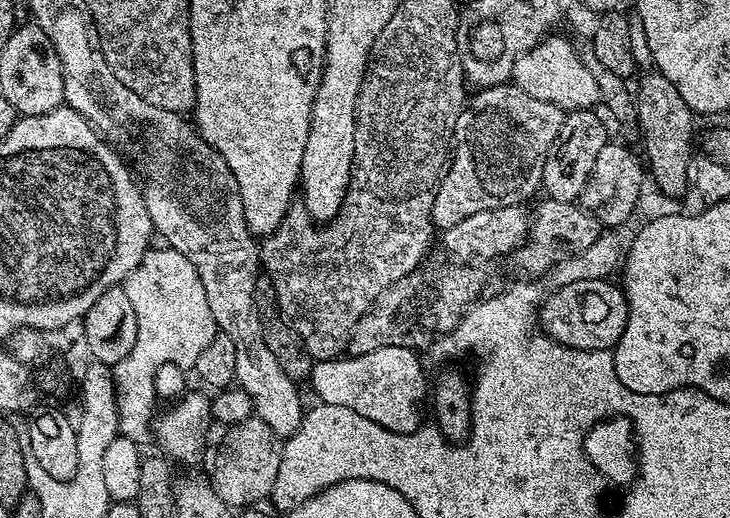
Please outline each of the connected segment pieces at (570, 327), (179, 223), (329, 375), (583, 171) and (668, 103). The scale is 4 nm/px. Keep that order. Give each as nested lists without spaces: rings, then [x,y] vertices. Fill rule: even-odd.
[[[611,279],[579,280],[559,285],[552,297],[545,299],[538,309],[538,324],[552,339],[568,348],[590,350],[612,350],[622,338],[628,321],[628,299],[624,296],[623,287],[612,285]]]
[[[100,46],[92,48],[92,54],[100,60],[102,76],[92,74],[96,92],[90,94],[96,108],[108,114],[108,120],[96,120],[92,125],[109,144],[115,146],[134,165],[138,177],[140,193],[144,196],[146,210],[150,214],[150,222],[157,233],[165,236],[167,247],[182,254],[198,270],[198,278],[202,278],[202,286],[206,290],[206,302],[210,302],[210,314],[214,314],[214,322],[221,333],[232,339],[231,351],[235,355],[235,383],[252,398],[252,411],[255,419],[266,422],[276,432],[277,437],[287,438],[300,426],[302,407],[300,396],[296,393],[297,385],[274,362],[274,354],[266,347],[260,329],[260,319],[254,310],[254,290],[256,277],[261,271],[260,250],[257,237],[246,226],[246,218],[242,210],[240,187],[235,174],[226,166],[226,158],[218,154],[204,141],[195,123],[181,113],[162,110],[146,98],[134,94],[121,82],[106,62]]]
[[[388,346],[364,355],[317,361],[310,385],[321,403],[345,406],[391,432],[412,433],[421,427],[422,406],[428,398],[428,385],[417,356],[411,348]]]
[[[572,110],[561,122],[553,144],[543,153],[544,164],[540,168],[542,192],[549,200],[571,204],[584,195],[584,187],[592,177],[594,162],[602,154],[602,146],[610,142],[608,128],[595,116],[592,110]]]
[[[648,70],[640,80],[640,89],[634,92],[634,120],[640,123],[640,136],[644,139],[643,159],[650,180],[660,187],[664,196],[680,196],[690,188],[692,156],[692,119],[694,113],[686,106],[682,94],[661,72]]]

